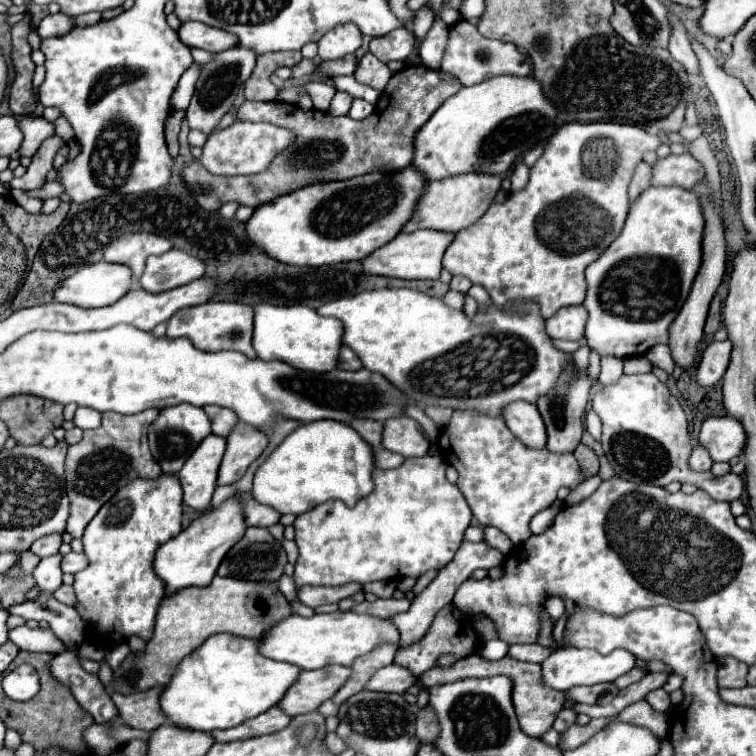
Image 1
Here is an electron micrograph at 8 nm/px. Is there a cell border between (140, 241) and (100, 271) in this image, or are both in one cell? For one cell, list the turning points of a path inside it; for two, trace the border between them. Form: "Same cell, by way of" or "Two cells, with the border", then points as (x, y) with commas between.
Two cells, with the border (104, 259), (107, 262), (114, 262), (117, 264), (129, 266), (129, 268), (133, 271), (133, 280), (136, 285)

